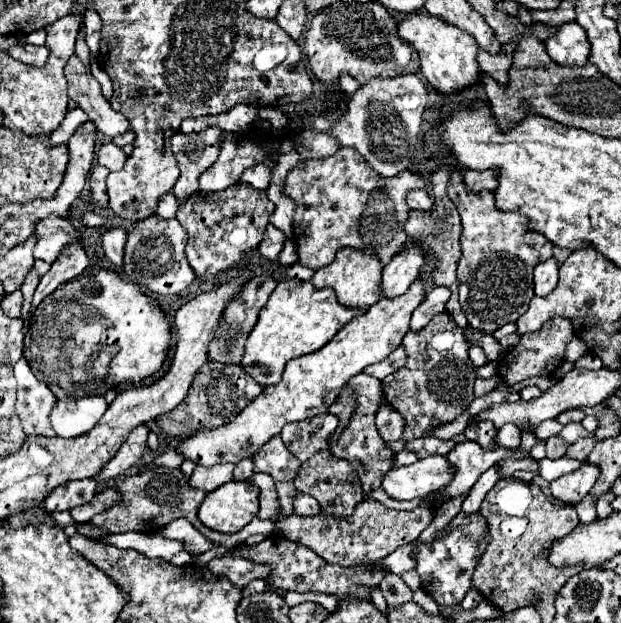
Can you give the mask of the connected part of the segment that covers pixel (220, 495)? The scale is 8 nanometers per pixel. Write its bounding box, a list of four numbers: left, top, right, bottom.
[199,482,259,532]

